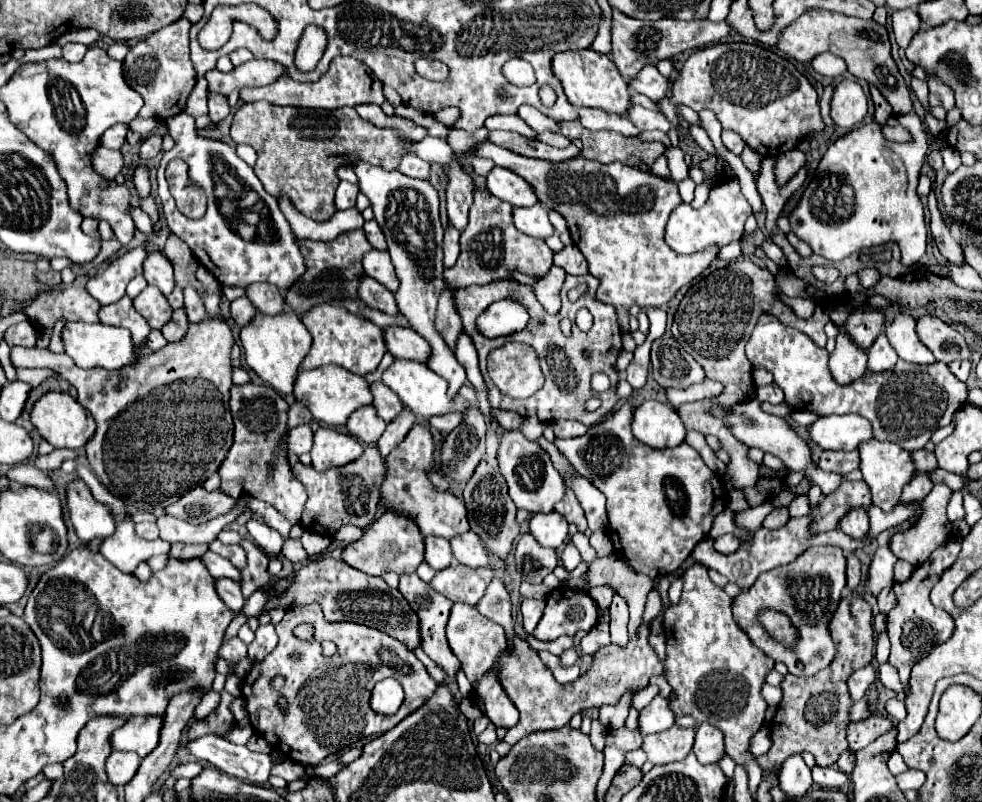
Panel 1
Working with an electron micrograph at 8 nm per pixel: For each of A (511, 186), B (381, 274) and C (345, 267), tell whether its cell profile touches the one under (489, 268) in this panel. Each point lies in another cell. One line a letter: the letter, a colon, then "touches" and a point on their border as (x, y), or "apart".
A: touches (499, 198)
B: apart
C: apart

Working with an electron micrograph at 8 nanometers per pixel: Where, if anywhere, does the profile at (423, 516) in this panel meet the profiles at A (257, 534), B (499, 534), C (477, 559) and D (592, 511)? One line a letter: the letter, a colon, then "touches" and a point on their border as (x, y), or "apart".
A: apart
B: touches (466, 513)
C: touches (458, 533)
D: apart

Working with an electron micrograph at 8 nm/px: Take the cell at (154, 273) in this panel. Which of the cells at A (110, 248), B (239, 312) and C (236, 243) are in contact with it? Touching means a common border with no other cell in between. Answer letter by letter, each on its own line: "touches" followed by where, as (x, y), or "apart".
A: apart
B: apart
C: apart

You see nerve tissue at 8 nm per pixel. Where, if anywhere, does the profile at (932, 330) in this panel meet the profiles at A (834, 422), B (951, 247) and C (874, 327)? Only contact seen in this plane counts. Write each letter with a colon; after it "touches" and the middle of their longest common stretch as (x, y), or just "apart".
A: apart
B: apart
C: apart

